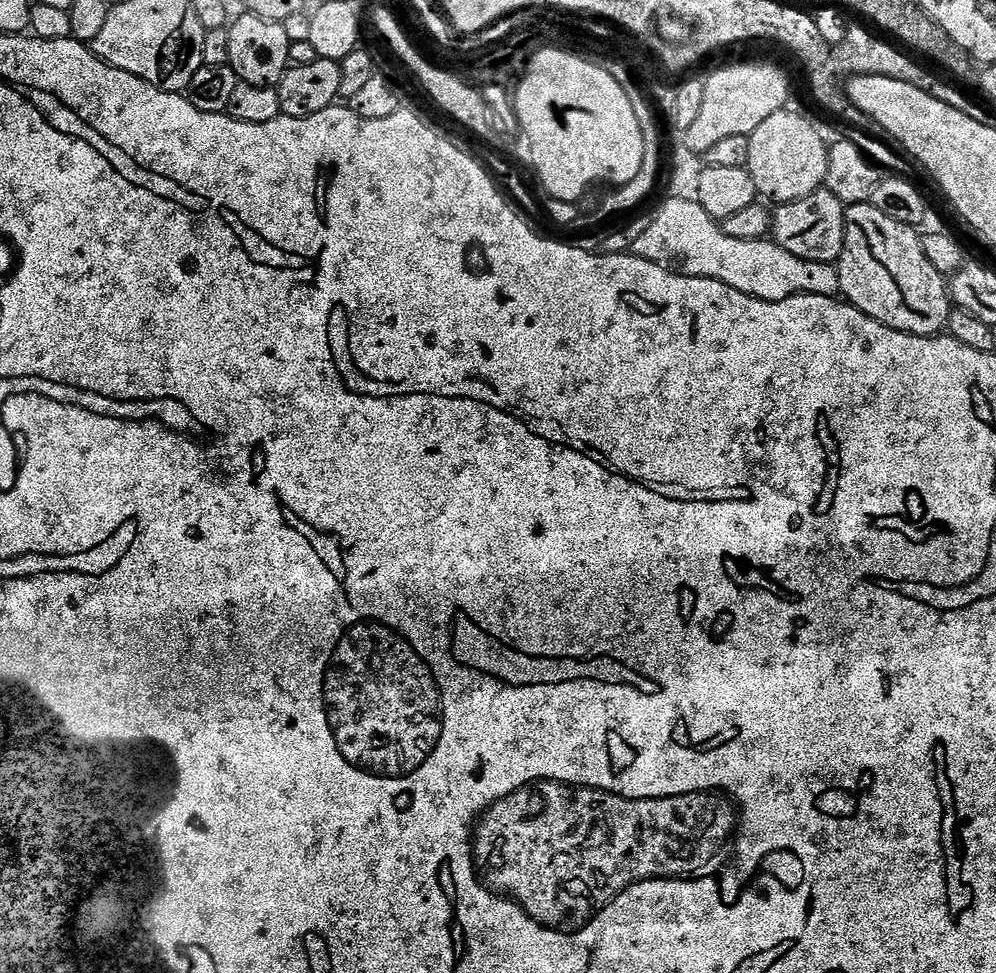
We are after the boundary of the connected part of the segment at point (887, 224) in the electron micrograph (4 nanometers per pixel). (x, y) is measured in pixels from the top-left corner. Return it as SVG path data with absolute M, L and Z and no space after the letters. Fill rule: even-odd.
M870 202L847 205L844 209L844 245L838 261L840 290L847 303L894 330L911 336L939 336L947 329L948 316L954 305L945 277L930 266L930 258L926 258L920 238L921 233L913 225L894 222L894 218L882 214L882 210Z

